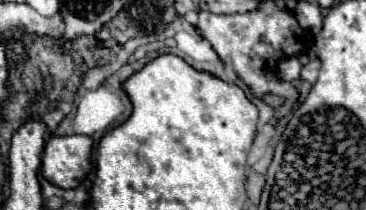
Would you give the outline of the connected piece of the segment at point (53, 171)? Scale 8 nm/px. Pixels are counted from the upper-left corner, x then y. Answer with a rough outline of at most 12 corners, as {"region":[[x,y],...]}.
{"region":[[51,136],[43,176],[77,188],[91,172],[91,136]]}

